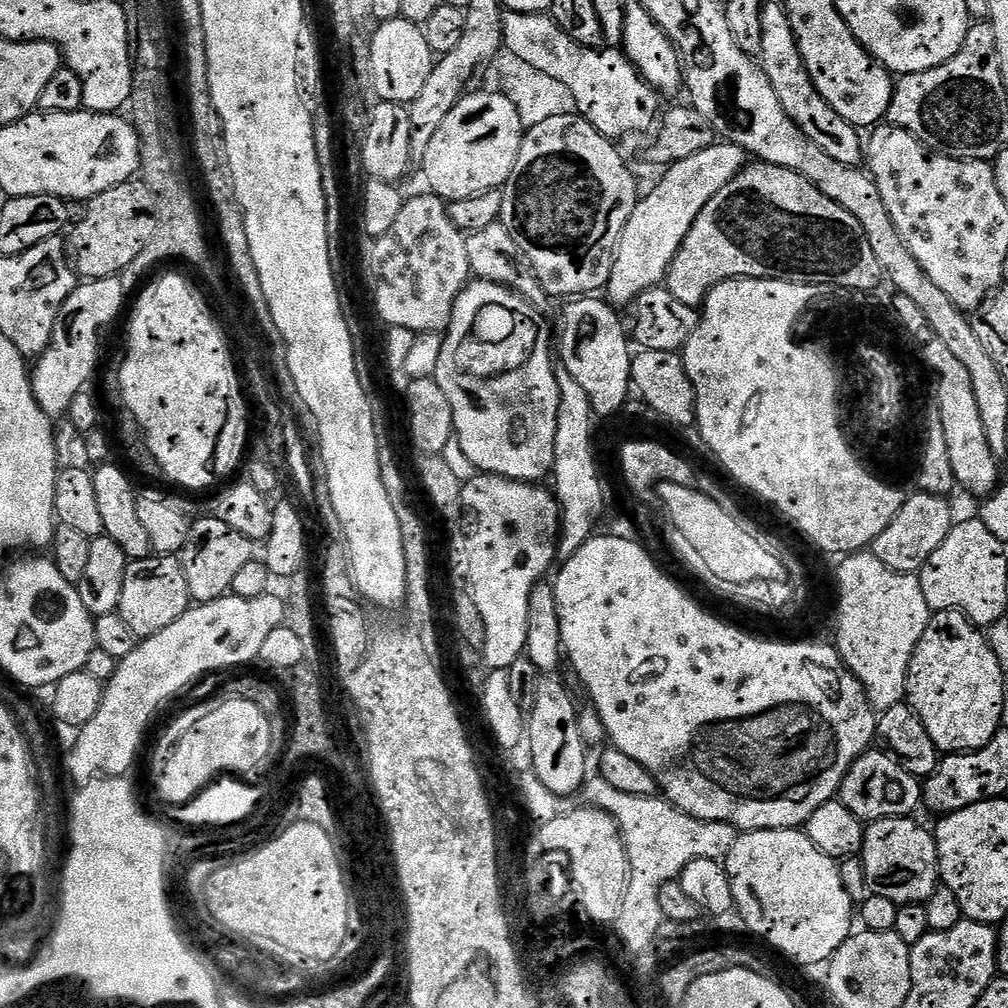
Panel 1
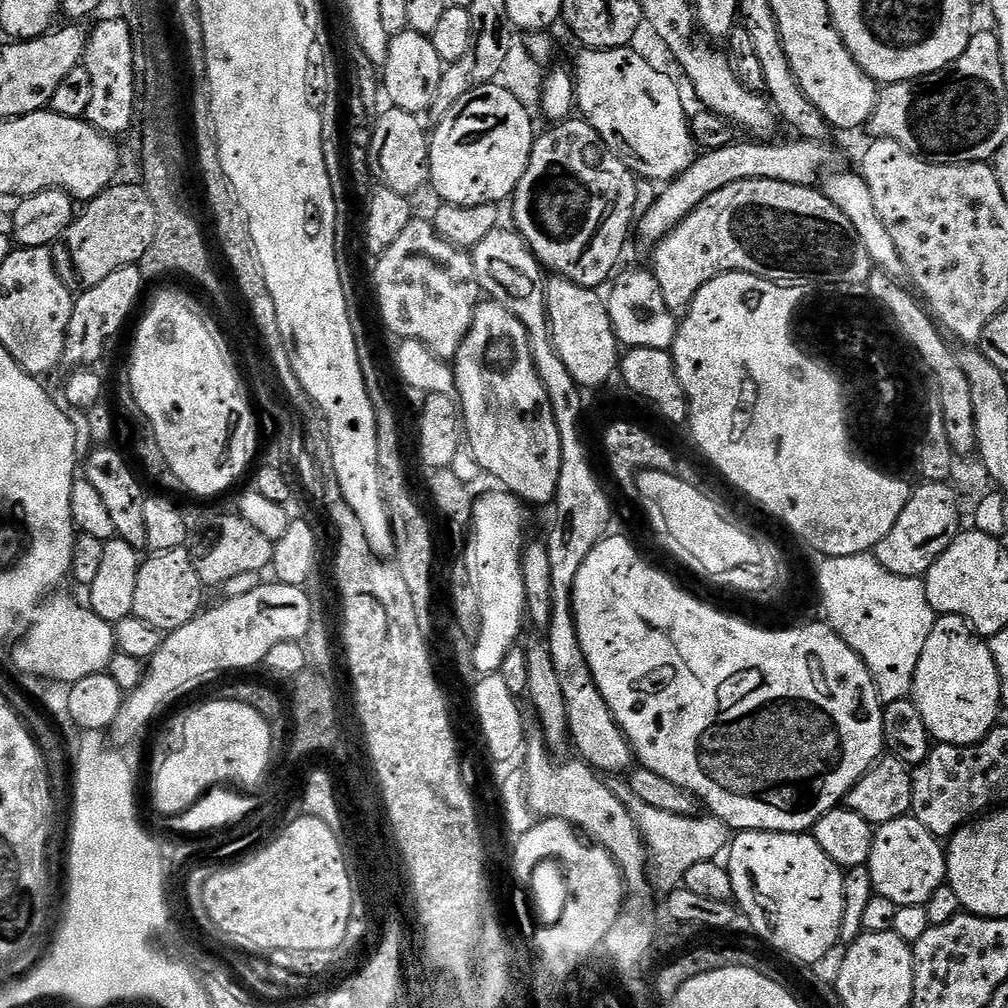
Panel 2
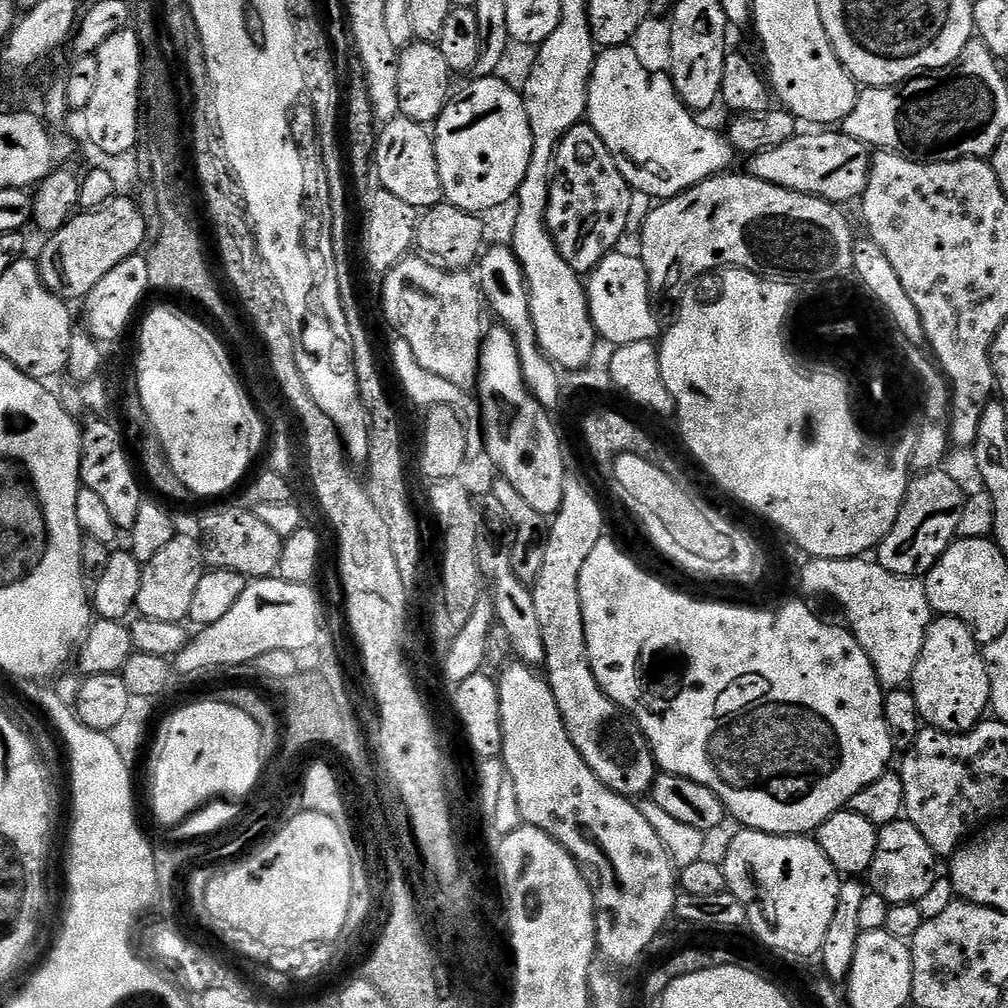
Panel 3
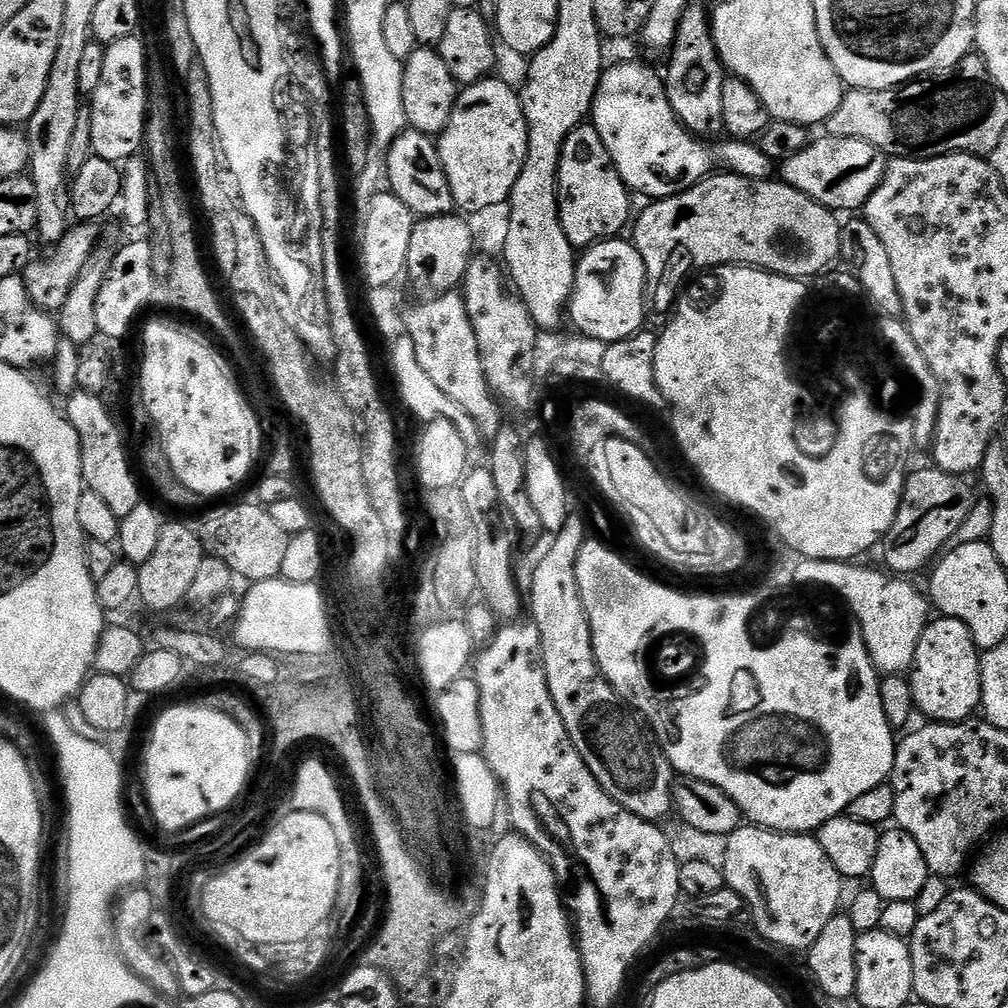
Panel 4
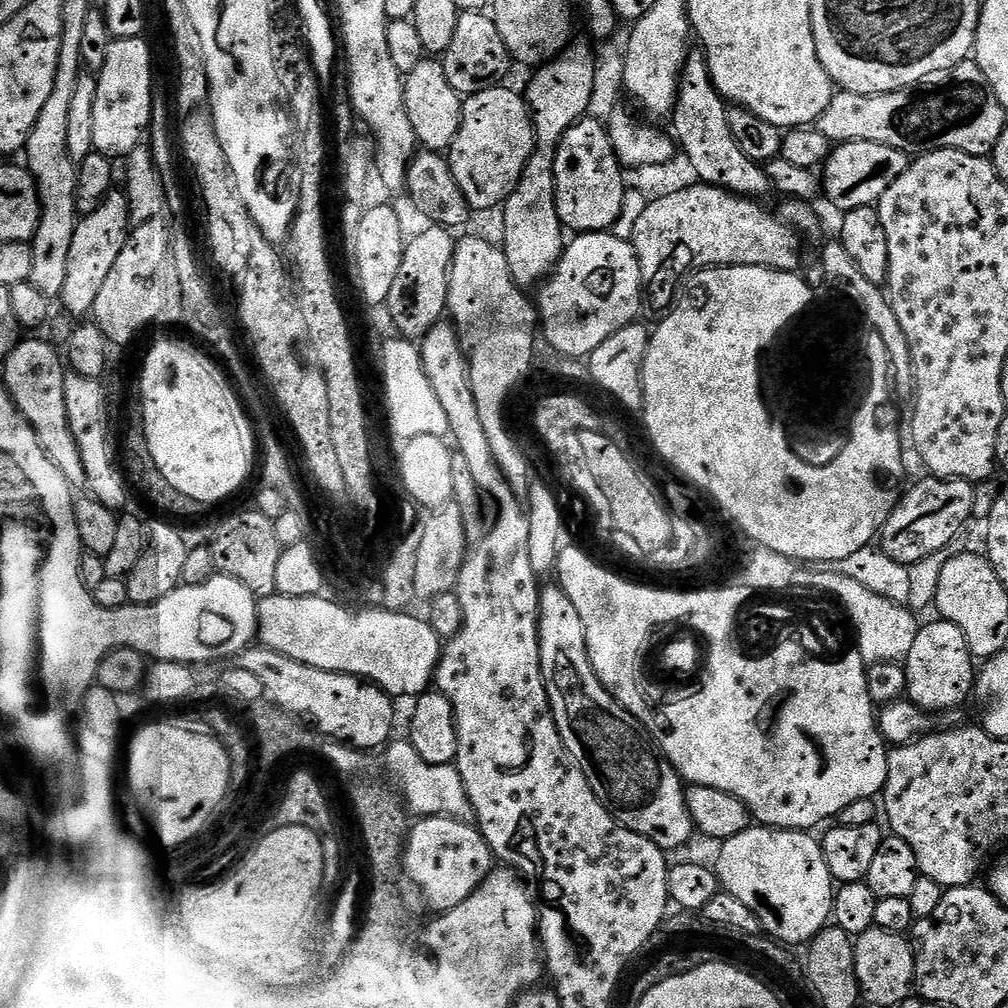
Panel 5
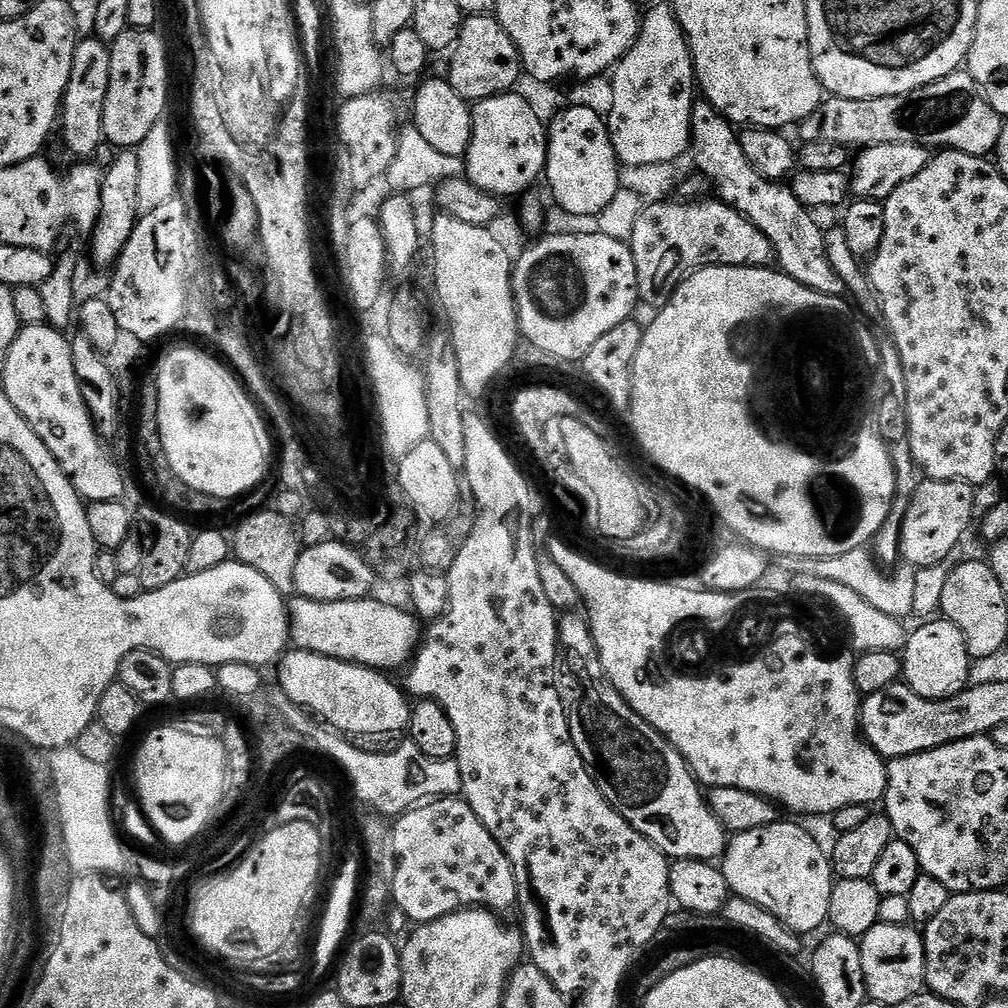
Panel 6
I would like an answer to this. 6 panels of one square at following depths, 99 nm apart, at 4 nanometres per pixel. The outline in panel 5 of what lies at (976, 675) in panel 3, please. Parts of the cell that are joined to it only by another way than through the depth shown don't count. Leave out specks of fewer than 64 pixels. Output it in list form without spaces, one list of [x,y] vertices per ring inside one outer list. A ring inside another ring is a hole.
[[[933,619],[933,624],[928,624],[917,631],[914,638],[914,646],[910,646],[910,654],[903,661],[904,672],[908,675],[907,699],[915,704],[917,708],[929,713],[948,712],[951,708],[956,708],[959,704],[964,704],[974,692],[976,683],[977,665],[974,663],[974,657],[970,646],[966,646],[966,634],[954,626],[954,622],[949,620]]]

